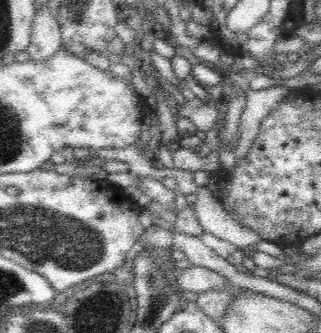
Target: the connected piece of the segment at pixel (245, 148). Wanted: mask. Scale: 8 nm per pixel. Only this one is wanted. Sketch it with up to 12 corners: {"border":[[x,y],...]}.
{"border":[[285,86],[245,87],[236,161],[246,160],[265,117],[287,99]]}

